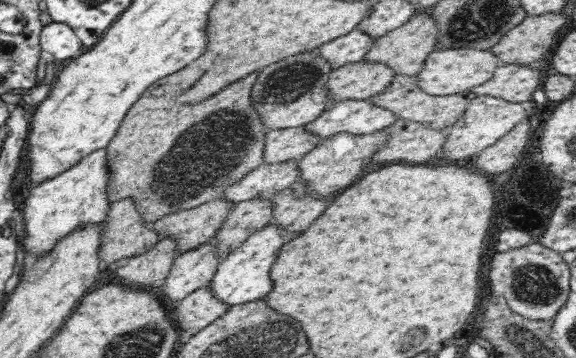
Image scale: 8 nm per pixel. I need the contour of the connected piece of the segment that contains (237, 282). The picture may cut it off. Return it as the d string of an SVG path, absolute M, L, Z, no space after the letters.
M272 221L254 232L238 248L226 254L218 266L216 276L210 282L214 293L229 305L256 300L270 294L274 290L274 278L270 272L278 260L280 248L290 240L288 234L290 231L286 225Z

